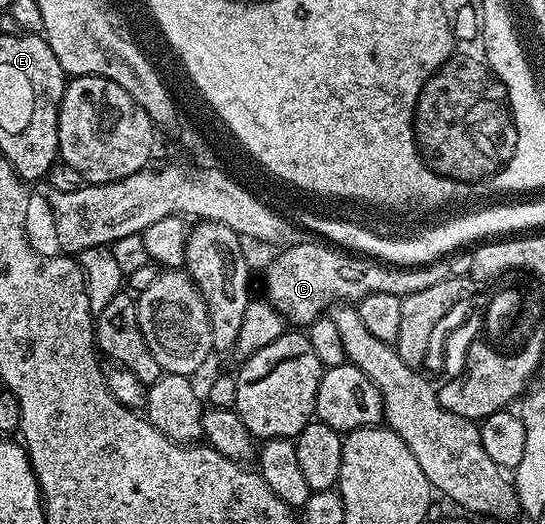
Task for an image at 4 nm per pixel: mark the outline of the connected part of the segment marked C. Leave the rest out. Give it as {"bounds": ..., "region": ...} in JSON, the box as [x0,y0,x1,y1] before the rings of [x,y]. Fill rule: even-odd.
{"bounds":[264,240,473,327],"region":[[[311,240],[282,248],[265,273],[264,296],[293,327],[308,327],[316,317],[338,303],[356,303],[367,295],[380,293],[400,298],[415,295],[415,291],[427,290],[447,279],[470,276],[473,271],[473,255],[469,251],[447,254],[429,265],[397,266]]]}

